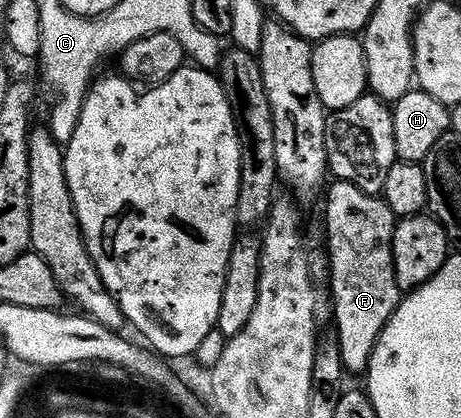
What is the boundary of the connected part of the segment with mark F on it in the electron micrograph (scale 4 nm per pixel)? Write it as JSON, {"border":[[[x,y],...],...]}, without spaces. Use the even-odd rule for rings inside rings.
{"border":[[[334,179],[324,189],[325,240],[329,243],[329,292],[333,295],[333,324],[337,327],[335,343],[346,373],[364,373],[369,367],[375,342],[383,326],[401,302],[403,289],[397,285],[393,265],[393,225],[391,206],[380,195],[364,192],[346,180]]]}

